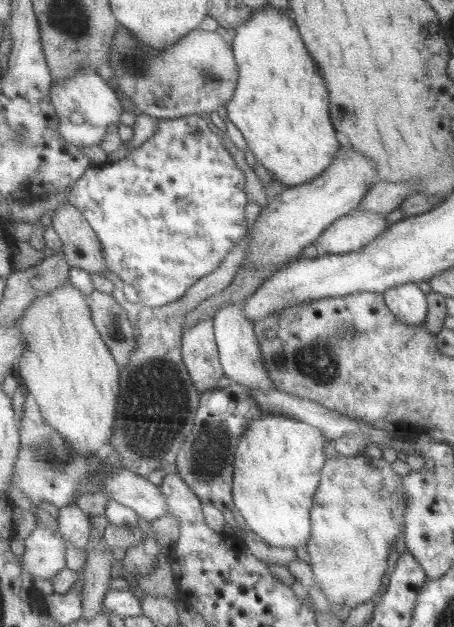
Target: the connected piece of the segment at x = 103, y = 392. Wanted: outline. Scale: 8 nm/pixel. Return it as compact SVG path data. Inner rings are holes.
M68 281L64 287L34 299L34 303L21 317L21 322L22 330L28 338L28 349L19 364L18 373L41 407L41 417L54 426L80 455L105 455L112 449L114 430L117 427L123 368L100 332L93 317L93 307L88 303L86 295Z

